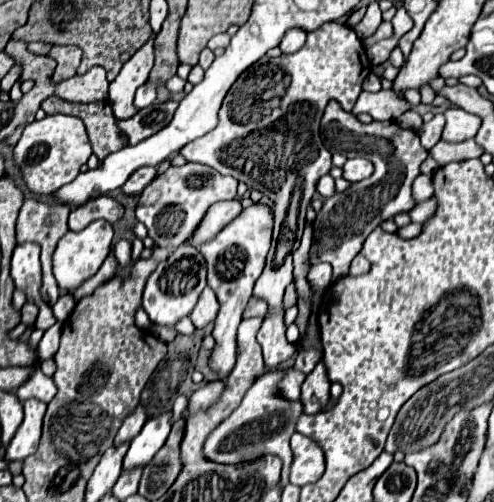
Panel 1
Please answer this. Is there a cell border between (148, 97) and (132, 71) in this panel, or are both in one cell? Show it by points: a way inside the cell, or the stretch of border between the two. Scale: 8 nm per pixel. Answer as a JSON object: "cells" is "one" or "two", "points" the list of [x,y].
{"cells":"two","points":[[138,109],[135,108],[135,105],[133,104],[137,88],[140,88],[145,82],[148,81]]}

